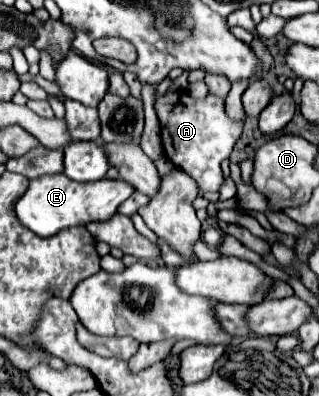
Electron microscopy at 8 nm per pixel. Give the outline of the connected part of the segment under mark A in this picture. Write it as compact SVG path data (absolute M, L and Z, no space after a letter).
M167 90L162 96L155 91L154 109L160 119L160 139L166 157L188 175L192 175L202 191L218 192L224 177L220 161L230 157L234 143L242 133L242 121L226 115L224 99L208 93L204 99L192 99L186 90Z

